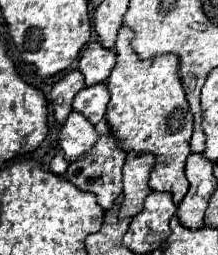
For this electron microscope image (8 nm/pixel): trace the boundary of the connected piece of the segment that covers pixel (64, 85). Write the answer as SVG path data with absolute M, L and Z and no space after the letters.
M76 69L76 71L70 71L66 73L50 91L50 99L52 99L52 109L54 109L54 119L62 125L70 111L72 111L72 101L76 97L76 93L84 89L84 79L82 79L82 73Z

